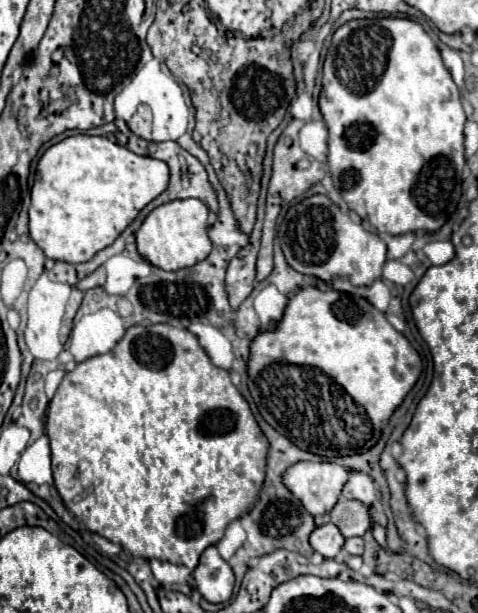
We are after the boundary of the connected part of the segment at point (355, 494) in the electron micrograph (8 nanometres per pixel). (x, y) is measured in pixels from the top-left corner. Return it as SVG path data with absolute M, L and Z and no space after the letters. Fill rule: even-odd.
M350 471L348 483L342 487L340 497L342 499L358 499L364 505L372 505L372 503L380 501L380 493L374 489L370 475L360 473L360 471Z

